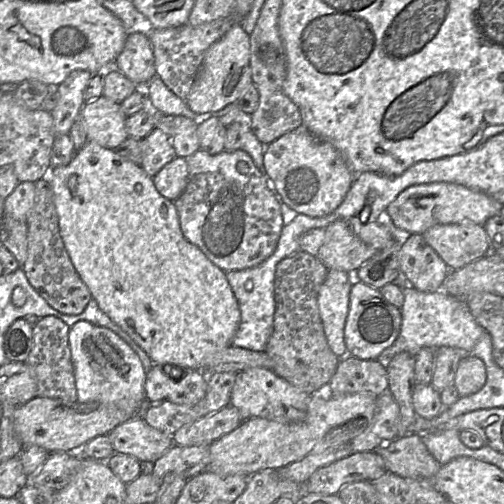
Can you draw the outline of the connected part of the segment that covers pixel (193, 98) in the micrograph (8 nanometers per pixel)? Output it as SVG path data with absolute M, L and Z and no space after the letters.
M235 23L205 52L199 72L185 101L196 114L217 112L229 104L236 103L252 83L250 36L244 31L241 23Z

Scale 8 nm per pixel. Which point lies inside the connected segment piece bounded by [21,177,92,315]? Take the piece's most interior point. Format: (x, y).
(48, 267)

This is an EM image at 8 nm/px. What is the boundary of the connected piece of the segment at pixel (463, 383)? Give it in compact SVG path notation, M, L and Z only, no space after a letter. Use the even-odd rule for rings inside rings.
M469 354L463 357L457 366L454 377L454 386L460 397L477 393L485 385L487 379L484 362Z

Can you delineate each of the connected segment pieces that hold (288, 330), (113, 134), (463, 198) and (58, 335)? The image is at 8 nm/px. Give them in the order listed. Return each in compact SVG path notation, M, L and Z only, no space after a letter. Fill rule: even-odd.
M303 250L282 259L275 272L273 332L265 352L273 361L272 371L277 376L308 394L329 383L340 361L327 343L317 305L318 291L327 273L328 268L317 256Z
M105 96L85 102L80 117L87 134L87 140L108 149L114 149L128 138L126 131L127 117L120 103Z
M434 182L407 187L387 206L386 212L394 225L403 230L404 235L422 234L436 224L460 223L464 219L484 225L489 218L500 214L502 206L488 195L463 185Z
M54 316L40 318L33 326L33 347L25 361L35 374L37 397L77 402L74 368L69 346L70 327Z

